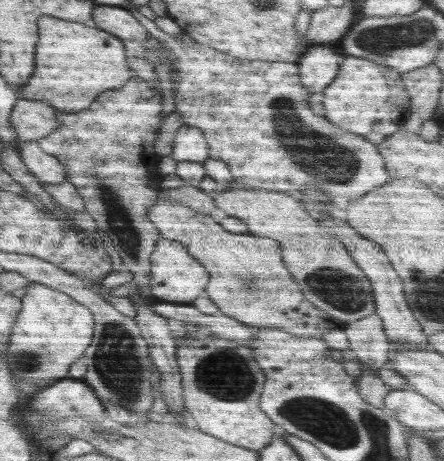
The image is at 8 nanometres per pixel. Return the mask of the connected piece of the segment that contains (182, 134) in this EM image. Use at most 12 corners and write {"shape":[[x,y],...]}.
{"shape":[[181,126],[171,158],[205,161],[209,147],[201,129]]}

